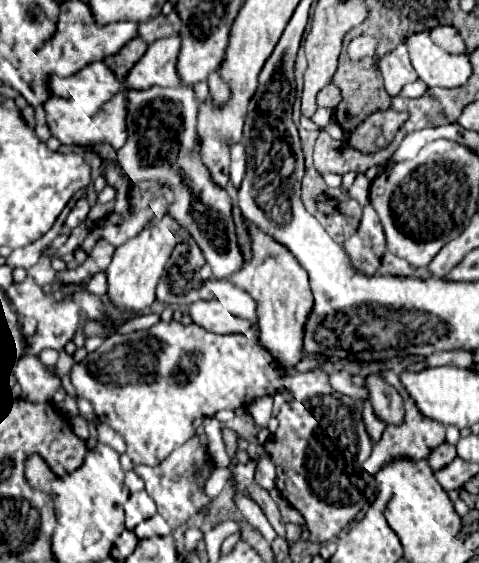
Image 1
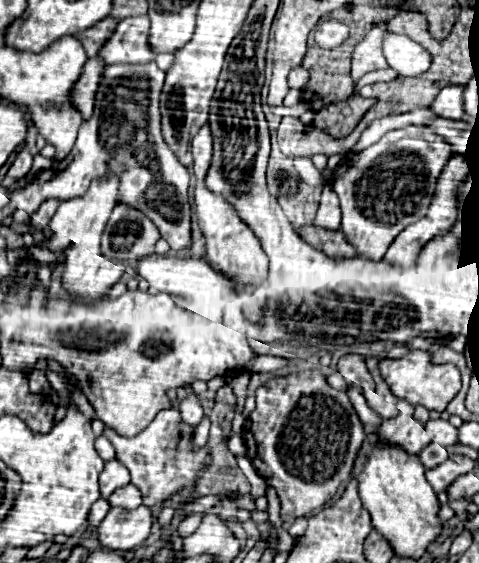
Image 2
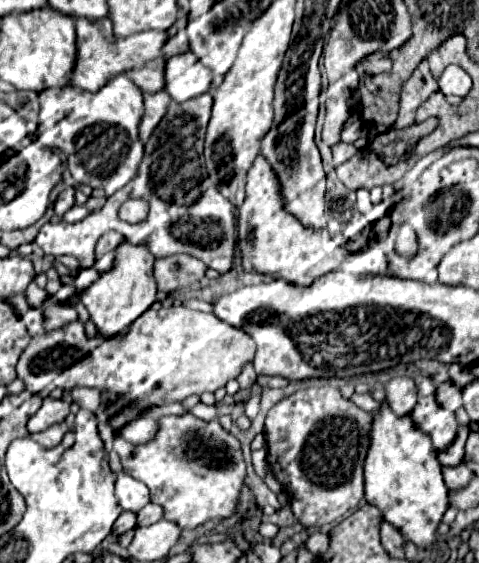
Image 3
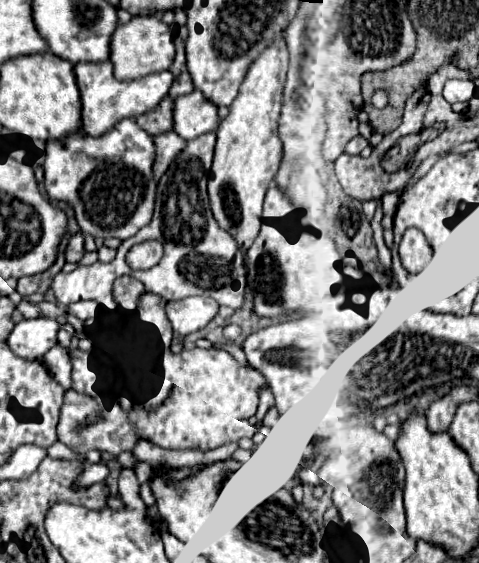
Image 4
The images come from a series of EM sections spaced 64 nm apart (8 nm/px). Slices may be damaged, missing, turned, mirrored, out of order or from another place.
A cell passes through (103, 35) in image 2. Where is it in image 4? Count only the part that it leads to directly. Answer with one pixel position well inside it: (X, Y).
(160, 121)

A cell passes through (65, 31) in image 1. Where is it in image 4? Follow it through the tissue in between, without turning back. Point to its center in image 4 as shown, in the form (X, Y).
(106, 100)

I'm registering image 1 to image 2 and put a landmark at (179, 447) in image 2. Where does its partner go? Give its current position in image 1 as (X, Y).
(205, 474)

